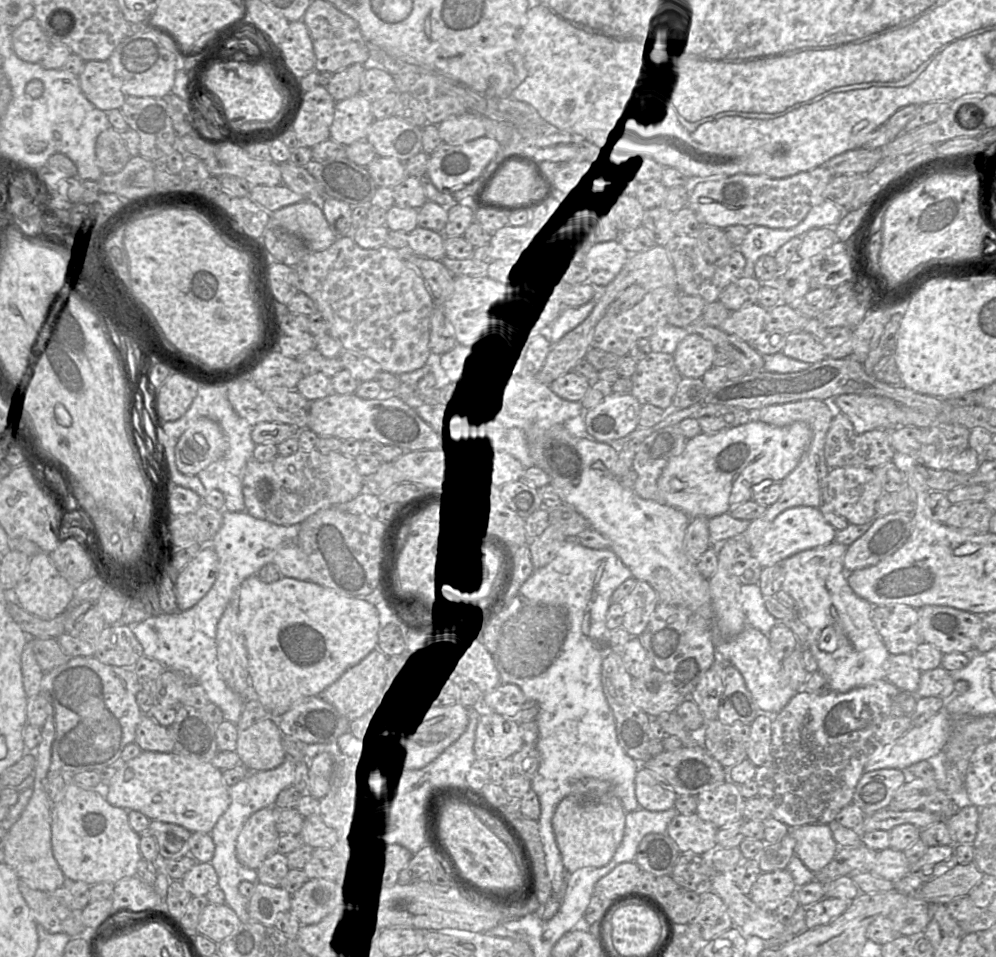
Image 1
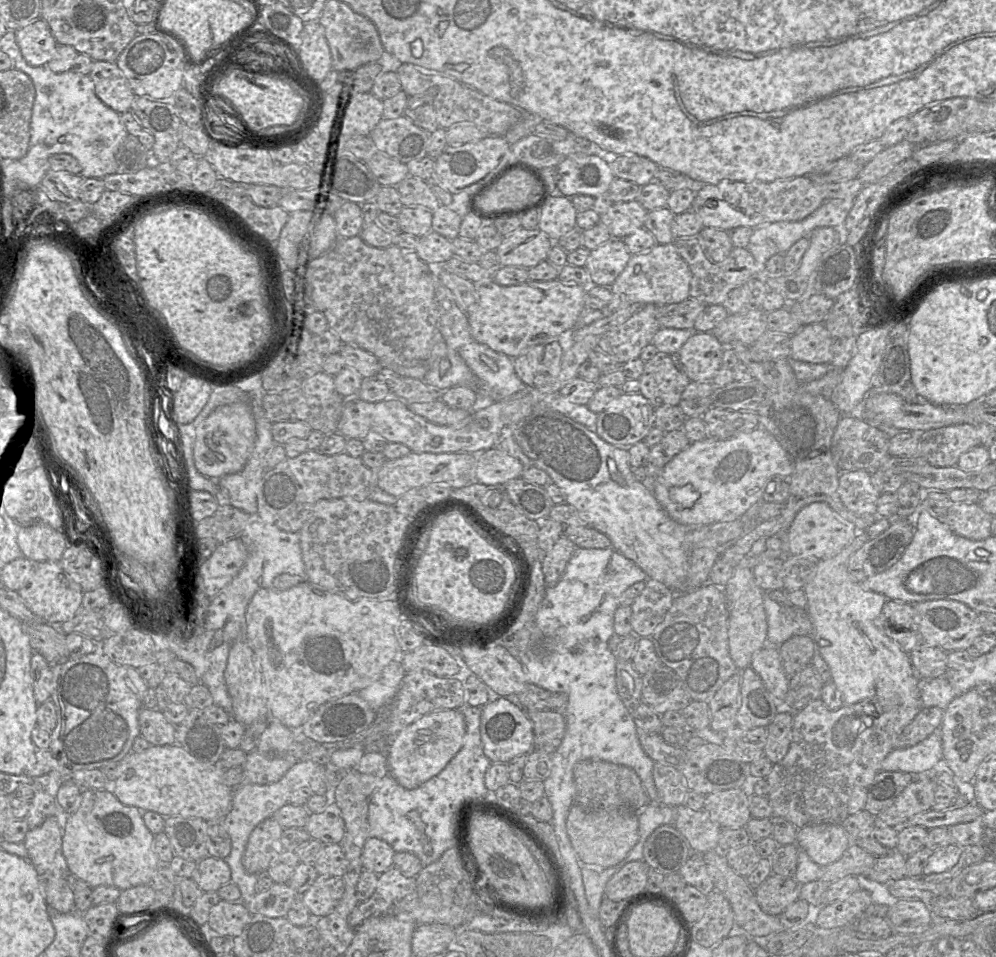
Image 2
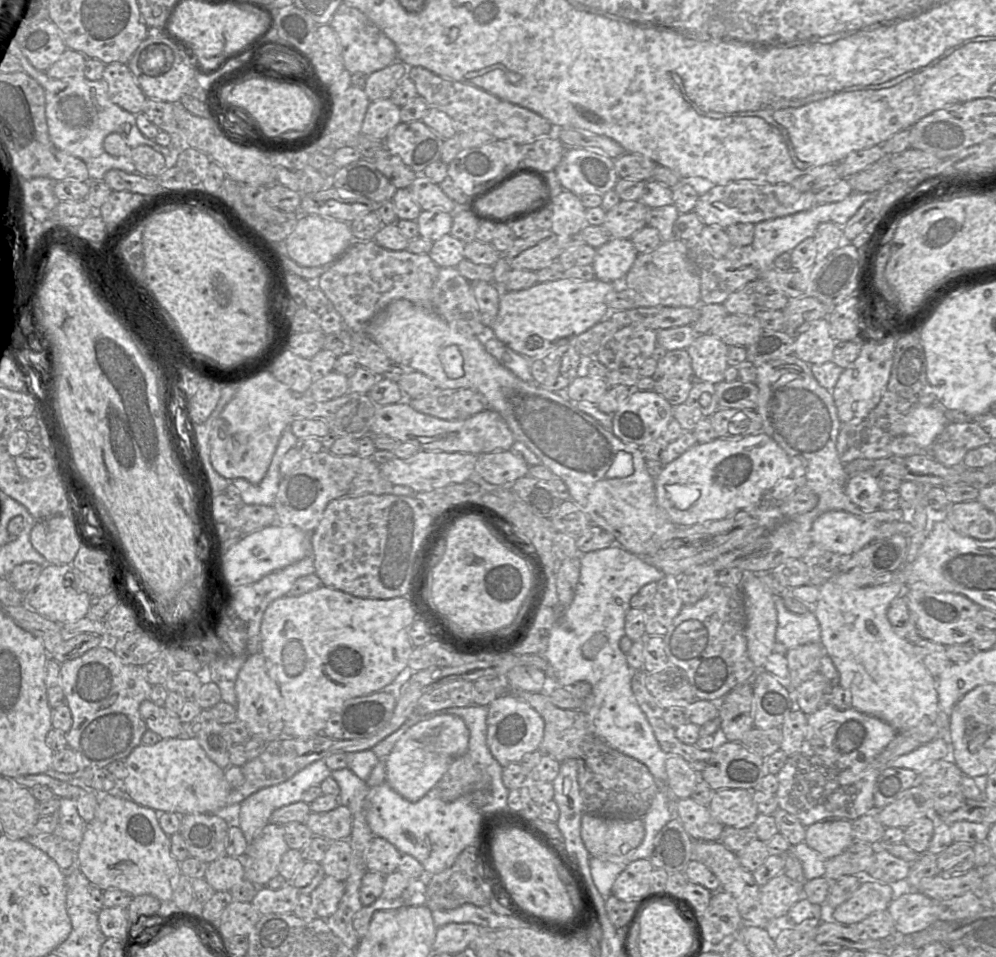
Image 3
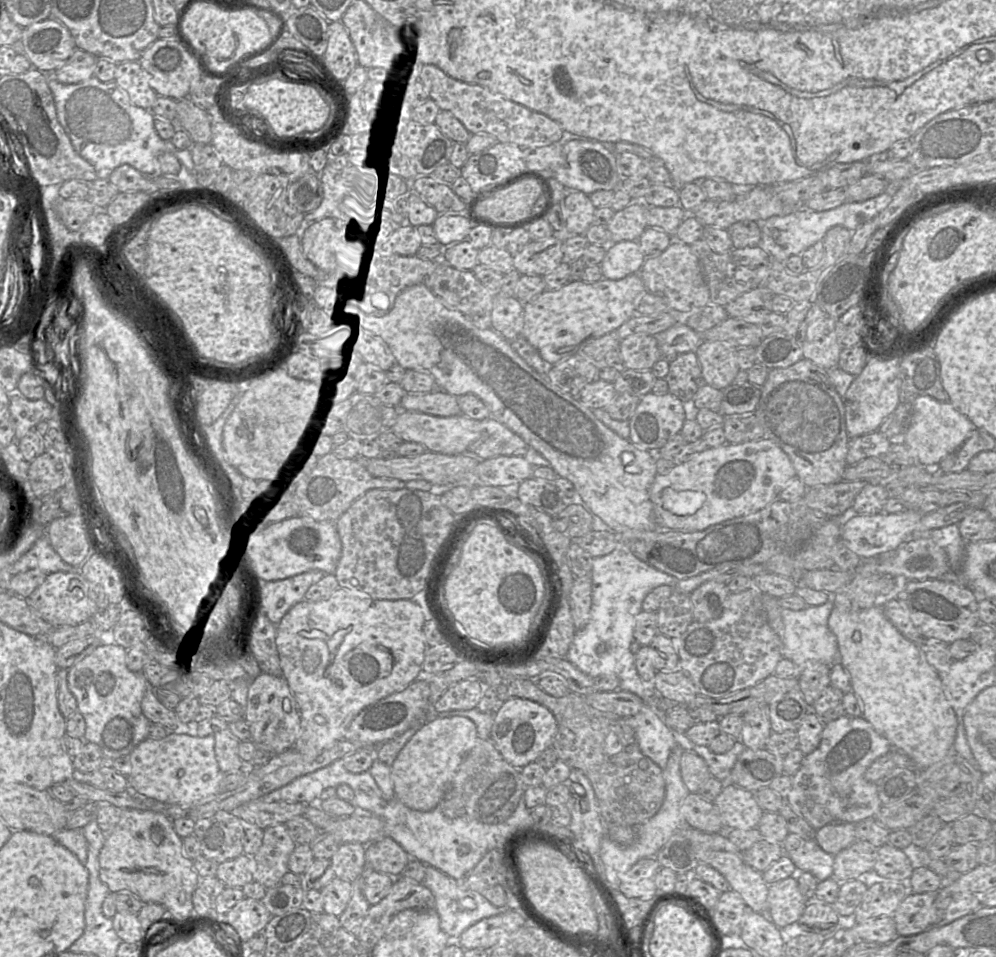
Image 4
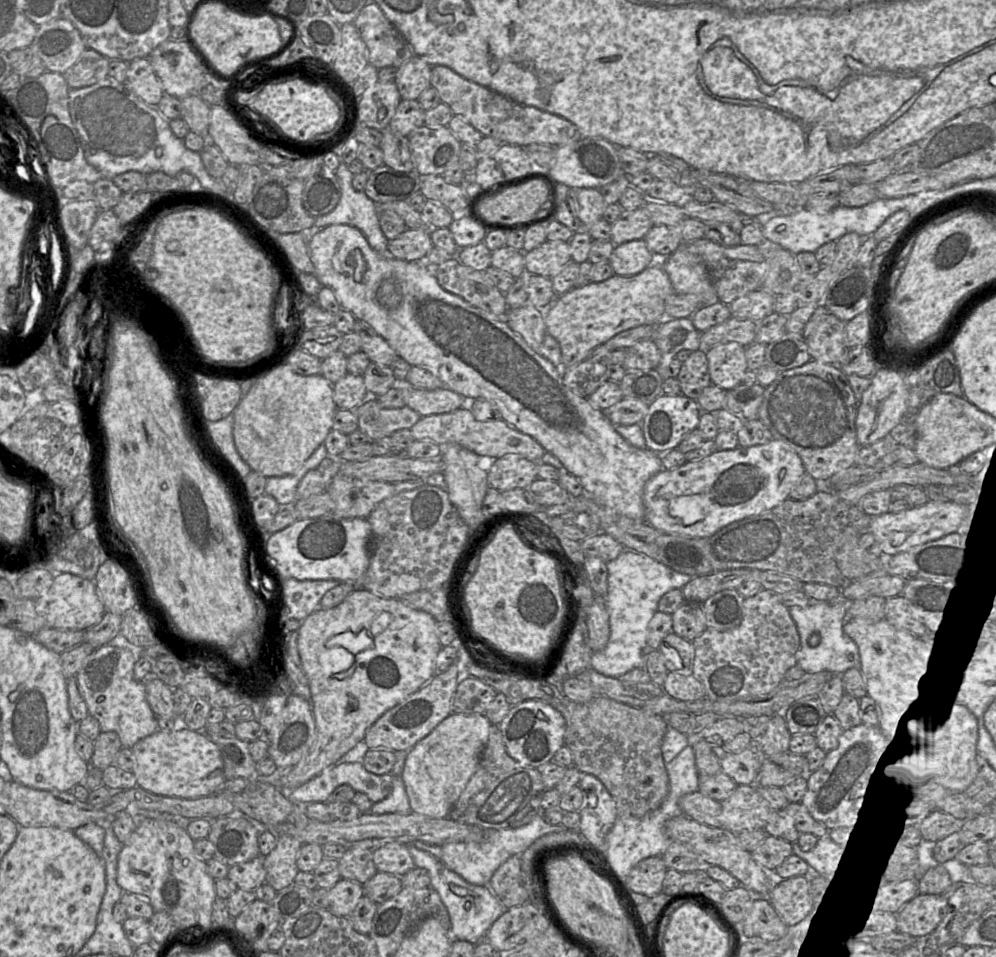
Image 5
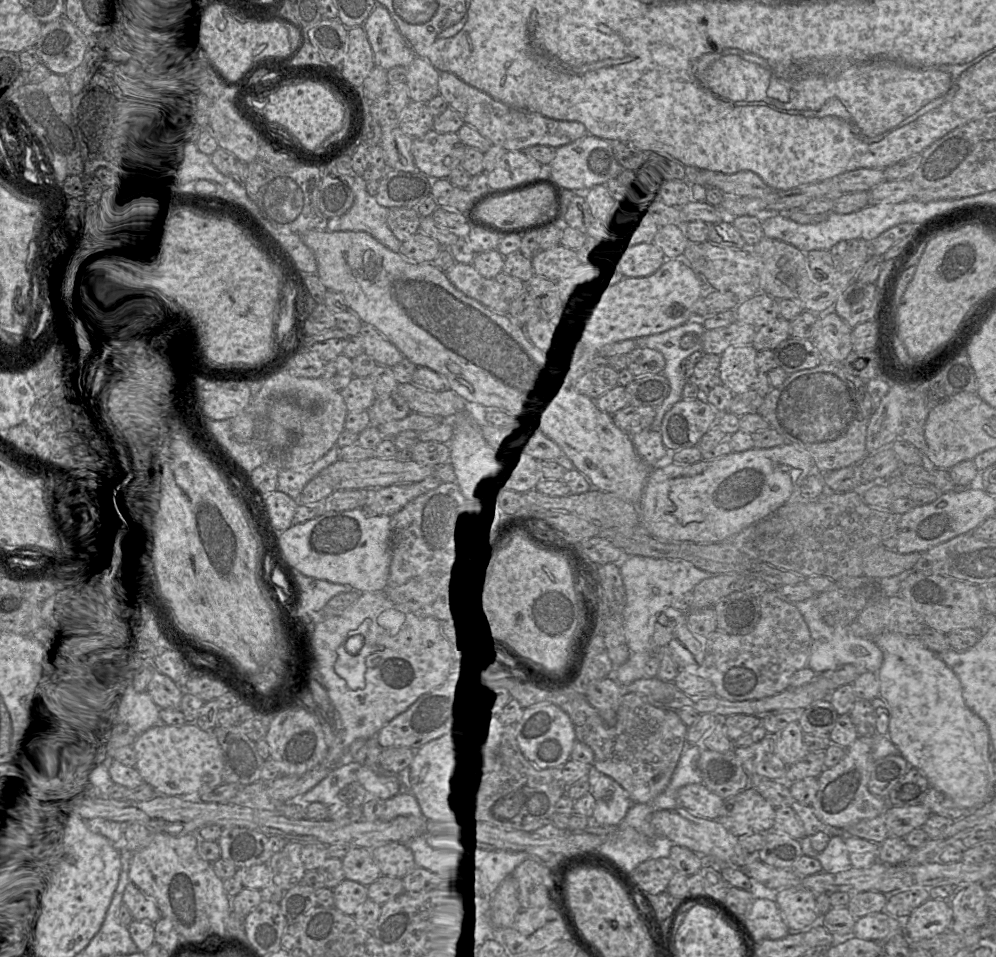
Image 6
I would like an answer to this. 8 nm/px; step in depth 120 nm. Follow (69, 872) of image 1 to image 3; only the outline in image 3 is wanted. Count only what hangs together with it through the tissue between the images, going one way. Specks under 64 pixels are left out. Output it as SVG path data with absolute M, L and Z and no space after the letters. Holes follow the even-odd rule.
M108 792L105 794L98 795L99 801L94 818L89 823L87 823L83 838L80 844L77 846L76 859L79 870L88 879L92 886L97 887L102 891L119 890L126 892L127 894L133 897L138 895L149 894L158 898L161 902L170 902L172 899L173 891L175 889L175 885L177 885L178 878L182 873L180 871L180 862L178 862L171 853L170 836L162 830L158 821L159 814L167 812L156 812L151 808L141 806L126 797L123 793Z

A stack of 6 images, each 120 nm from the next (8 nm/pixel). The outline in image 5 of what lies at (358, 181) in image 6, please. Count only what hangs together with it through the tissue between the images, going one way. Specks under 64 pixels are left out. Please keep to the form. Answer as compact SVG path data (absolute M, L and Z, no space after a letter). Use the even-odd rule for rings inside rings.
M340 163L335 175L340 188L340 199L333 210L315 218L314 229L332 224L351 225L363 233L374 251L388 255L388 239L379 225L378 205L364 191L353 188L354 174L348 170L346 163Z

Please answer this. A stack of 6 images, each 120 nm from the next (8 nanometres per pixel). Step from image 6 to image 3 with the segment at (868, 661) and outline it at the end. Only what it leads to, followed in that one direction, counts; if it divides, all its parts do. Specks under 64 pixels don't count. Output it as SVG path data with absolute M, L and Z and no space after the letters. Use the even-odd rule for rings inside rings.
M772 596L777 611L777 629L775 640L787 650L809 643L820 643L821 629L812 610L804 615L797 615L784 606L778 596Z

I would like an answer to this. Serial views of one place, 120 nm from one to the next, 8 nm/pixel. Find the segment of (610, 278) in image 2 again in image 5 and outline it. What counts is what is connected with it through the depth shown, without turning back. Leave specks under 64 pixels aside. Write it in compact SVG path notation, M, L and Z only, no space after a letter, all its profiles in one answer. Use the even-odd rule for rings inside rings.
M644 239L615 246L609 259L614 274L623 277L635 276L655 262L656 257Z

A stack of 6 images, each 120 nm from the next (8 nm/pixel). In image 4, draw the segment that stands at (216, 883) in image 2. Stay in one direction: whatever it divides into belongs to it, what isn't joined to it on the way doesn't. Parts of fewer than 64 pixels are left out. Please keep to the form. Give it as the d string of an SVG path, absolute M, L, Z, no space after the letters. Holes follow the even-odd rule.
M242 854L218 864L216 877L227 887L239 887L254 881L256 862L254 855Z

